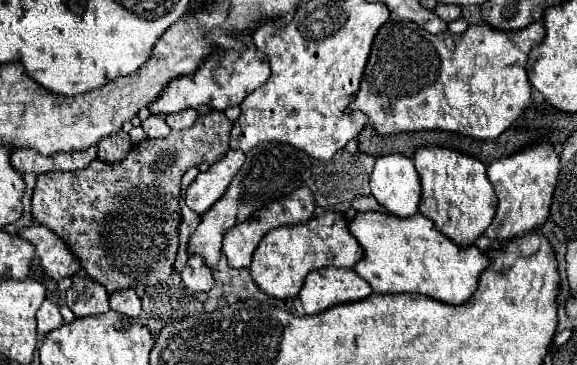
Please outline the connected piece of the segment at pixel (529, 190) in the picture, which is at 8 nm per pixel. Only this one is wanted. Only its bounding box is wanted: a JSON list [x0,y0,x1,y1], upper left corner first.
[484,141,560,241]

